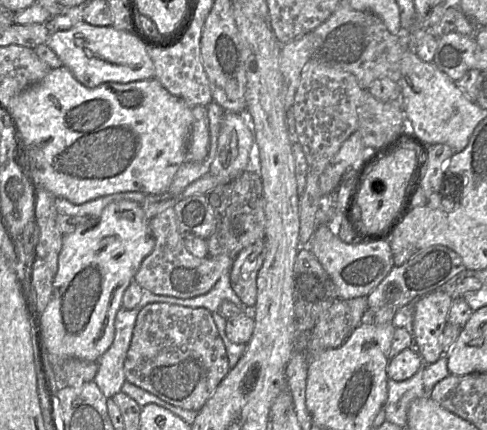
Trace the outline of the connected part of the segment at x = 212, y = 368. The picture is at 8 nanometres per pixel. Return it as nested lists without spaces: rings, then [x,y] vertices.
[[[154,302],[138,313],[124,362],[126,381],[172,405],[199,411],[229,370],[225,344],[208,309]]]

